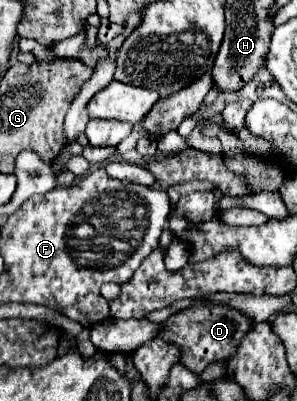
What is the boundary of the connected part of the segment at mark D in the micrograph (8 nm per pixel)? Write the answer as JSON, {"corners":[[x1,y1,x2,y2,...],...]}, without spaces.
{"corners":[[200,296,192,300,190,308,176,312,166,322,162,322,158,338,178,346,180,364,186,366,194,376,200,376,210,364,230,360,236,354,242,338,250,330,252,330,252,320,244,312,224,304,214,304,208,296]]}

